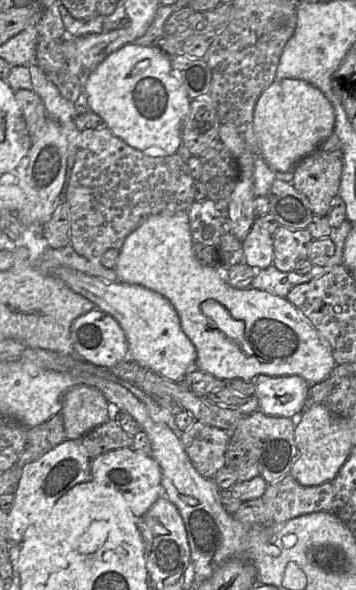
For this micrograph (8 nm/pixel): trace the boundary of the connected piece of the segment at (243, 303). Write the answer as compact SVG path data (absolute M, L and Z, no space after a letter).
M188 212L149 216L127 236L114 267L118 281L140 285L164 296L174 307L181 328L196 349L194 368L229 382L234 379L254 382L259 375L273 377L298 375L310 385L321 382L336 362L315 328L286 297L254 288L236 289L225 280L220 269L204 266L193 253Z

